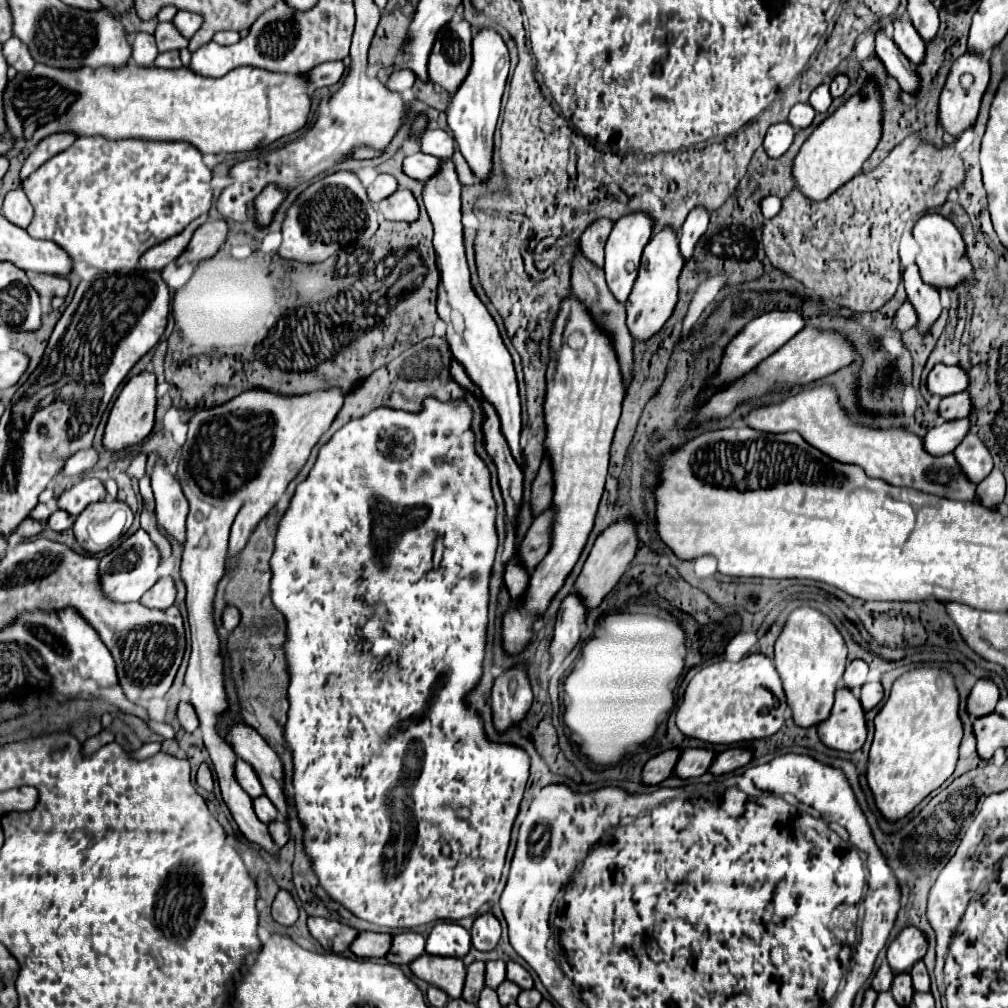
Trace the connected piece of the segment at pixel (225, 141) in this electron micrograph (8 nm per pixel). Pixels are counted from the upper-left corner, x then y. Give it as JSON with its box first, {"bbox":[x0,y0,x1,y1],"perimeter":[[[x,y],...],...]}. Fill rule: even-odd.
{"bbox":[2,64,310,154],"perimeter":[[[36,64],[30,72],[18,72],[12,80],[8,80],[2,104],[8,132],[14,138],[24,140],[28,148],[36,146],[46,136],[70,132],[76,136],[102,136],[106,140],[136,138],[156,142],[188,142],[202,154],[230,154],[266,146],[286,134],[300,130],[308,120],[310,94],[302,76],[276,74],[248,66],[234,68],[220,78],[204,78],[200,74],[192,74],[188,68],[164,70],[154,66],[144,68],[138,64],[124,64],[120,68],[82,66],[76,70],[64,70]]]}

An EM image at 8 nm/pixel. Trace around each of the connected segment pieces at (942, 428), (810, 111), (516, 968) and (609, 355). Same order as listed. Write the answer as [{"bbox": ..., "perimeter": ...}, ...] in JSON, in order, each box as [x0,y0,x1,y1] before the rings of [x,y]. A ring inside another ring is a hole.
[{"bbox":[924,420,968,456],"perimeter":[[[952,420],[944,422],[940,426],[934,426],[924,436],[924,450],[932,456],[944,456],[950,454],[966,436],[968,432],[968,420]]]},{"bbox":[788,104,816,130],"perimeter":[[[796,104],[790,110],[788,122],[792,124],[794,130],[802,130],[802,128],[808,128],[812,124],[814,116],[816,116],[816,112],[814,112],[814,108],[810,104]]]},{"bbox":[506,962,534,990],"perimeter":[[[508,962],[506,978],[508,978],[508,980],[512,980],[512,982],[516,982],[516,984],[518,984],[520,988],[524,988],[524,990],[528,990],[528,988],[532,988],[532,986],[534,986],[532,976],[528,974],[528,970],[526,970],[526,968],[522,968],[522,966],[520,966],[520,964],[516,964],[516,962]]]},{"bbox":[502,296,624,654],"perimeter":[[[574,296],[564,300],[550,338],[550,366],[548,366],[548,400],[546,400],[546,454],[554,458],[554,536],[546,558],[530,576],[530,588],[522,604],[514,606],[504,616],[502,638],[510,654],[522,652],[532,638],[532,626],[542,618],[552,596],[562,588],[564,578],[574,568],[588,534],[594,526],[594,516],[604,490],[610,442],[620,420],[624,384],[610,338],[600,332],[586,308]]]}]

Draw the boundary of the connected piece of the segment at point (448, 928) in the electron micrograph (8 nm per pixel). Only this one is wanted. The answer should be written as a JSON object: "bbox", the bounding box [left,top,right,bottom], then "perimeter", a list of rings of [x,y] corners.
{"bbox":[426,922,470,958],"perimeter":[[[440,922],[432,928],[426,940],[426,952],[434,956],[454,956],[464,958],[470,950],[470,934],[458,924]]]}

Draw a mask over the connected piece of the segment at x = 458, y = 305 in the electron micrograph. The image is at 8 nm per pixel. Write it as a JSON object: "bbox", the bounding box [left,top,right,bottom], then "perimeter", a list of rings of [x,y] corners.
{"bbox":[424,162,524,468],"perimeter":[[[444,162],[440,174],[430,178],[424,184],[424,204],[434,224],[434,250],[436,250],[436,266],[440,270],[440,286],[438,286],[438,316],[448,324],[448,344],[454,358],[464,366],[468,378],[480,388],[484,400],[492,404],[500,418],[500,430],[512,450],[514,460],[524,468],[524,452],[520,446],[520,396],[518,382],[512,364],[512,356],[506,350],[498,326],[482,300],[476,296],[470,284],[470,272],[466,264],[464,244],[462,244],[462,222],[460,222],[460,182],[454,172],[452,162]]]}

